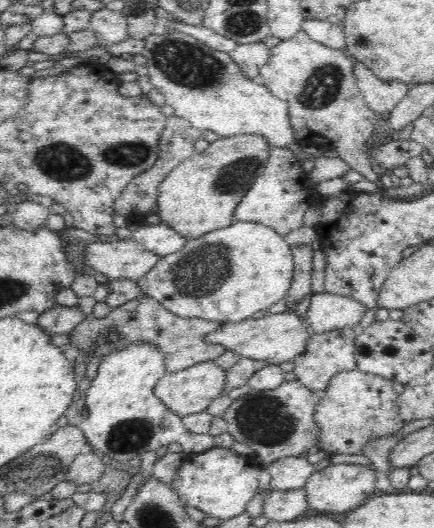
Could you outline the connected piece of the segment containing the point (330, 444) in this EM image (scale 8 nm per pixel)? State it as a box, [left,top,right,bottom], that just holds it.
[314,369,406,455]

